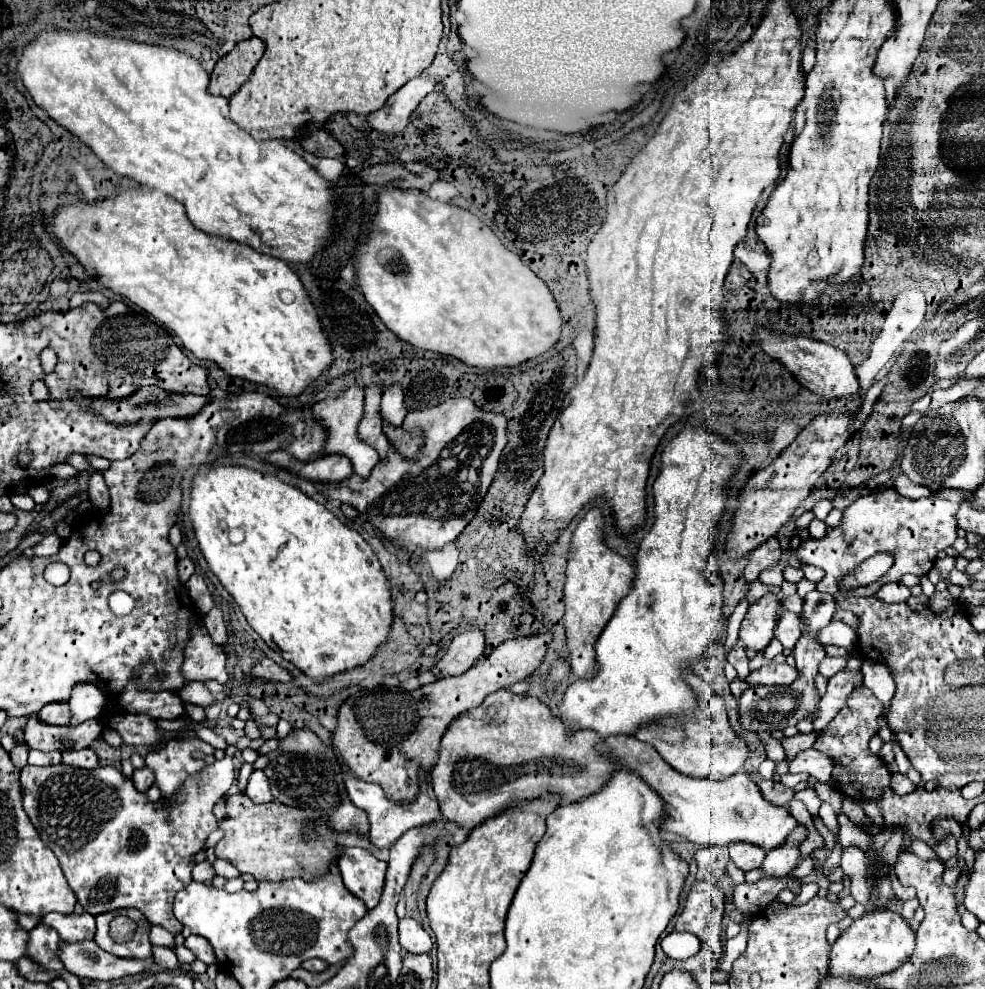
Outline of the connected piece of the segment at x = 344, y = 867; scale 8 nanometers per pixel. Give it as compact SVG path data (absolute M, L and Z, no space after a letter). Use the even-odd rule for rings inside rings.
M345 847L339 859L339 869L345 887L373 909L375 903L379 903L379 893L383 891L387 863L379 861L367 849Z

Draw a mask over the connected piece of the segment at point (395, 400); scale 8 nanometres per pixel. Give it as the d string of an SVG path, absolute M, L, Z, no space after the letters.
M393 385L391 389L385 389L382 393L380 414L385 420L385 423L399 427L407 415L405 409L405 401L403 401L403 391L399 385Z

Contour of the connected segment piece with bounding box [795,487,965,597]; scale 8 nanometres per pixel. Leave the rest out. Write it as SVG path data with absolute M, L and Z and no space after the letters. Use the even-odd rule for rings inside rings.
M889 487L881 491L873 491L869 495L859 497L855 503L851 503L843 511L841 523L833 529L827 529L825 537L803 539L795 555L805 565L821 567L825 571L825 577L817 583L817 589L835 595L837 581L849 571L853 571L863 559L881 551L891 553L895 557L895 563L881 579L877 579L867 587L853 589L853 595L857 597L871 597L881 589L881 585L891 581L901 581L905 573L913 573L921 577L933 569L937 553L949 549L957 537L955 515L965 499L963 495L965 495L963 491L945 489L927 499L907 499Z

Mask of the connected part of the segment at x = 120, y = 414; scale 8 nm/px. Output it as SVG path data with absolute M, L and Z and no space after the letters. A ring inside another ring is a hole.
M143 387L131 397L119 401L93 399L93 411L101 413L107 421L113 423L133 423L143 417L189 417L195 415L211 397L199 395L175 395L159 387Z

